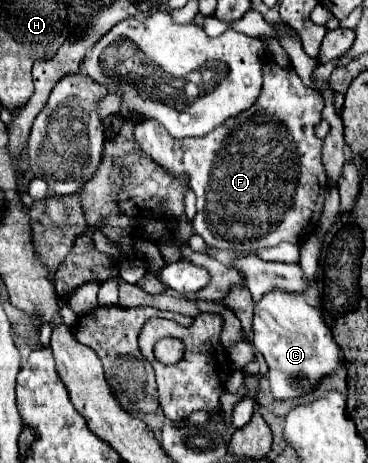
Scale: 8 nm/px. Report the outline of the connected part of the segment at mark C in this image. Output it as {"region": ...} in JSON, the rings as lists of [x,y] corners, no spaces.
{"region":[[[273,290],[255,302],[253,344],[269,364],[269,380],[273,396],[279,400],[307,394],[323,376],[331,374],[341,360],[339,346],[331,330],[325,326],[317,308],[305,302],[303,294]]]}

